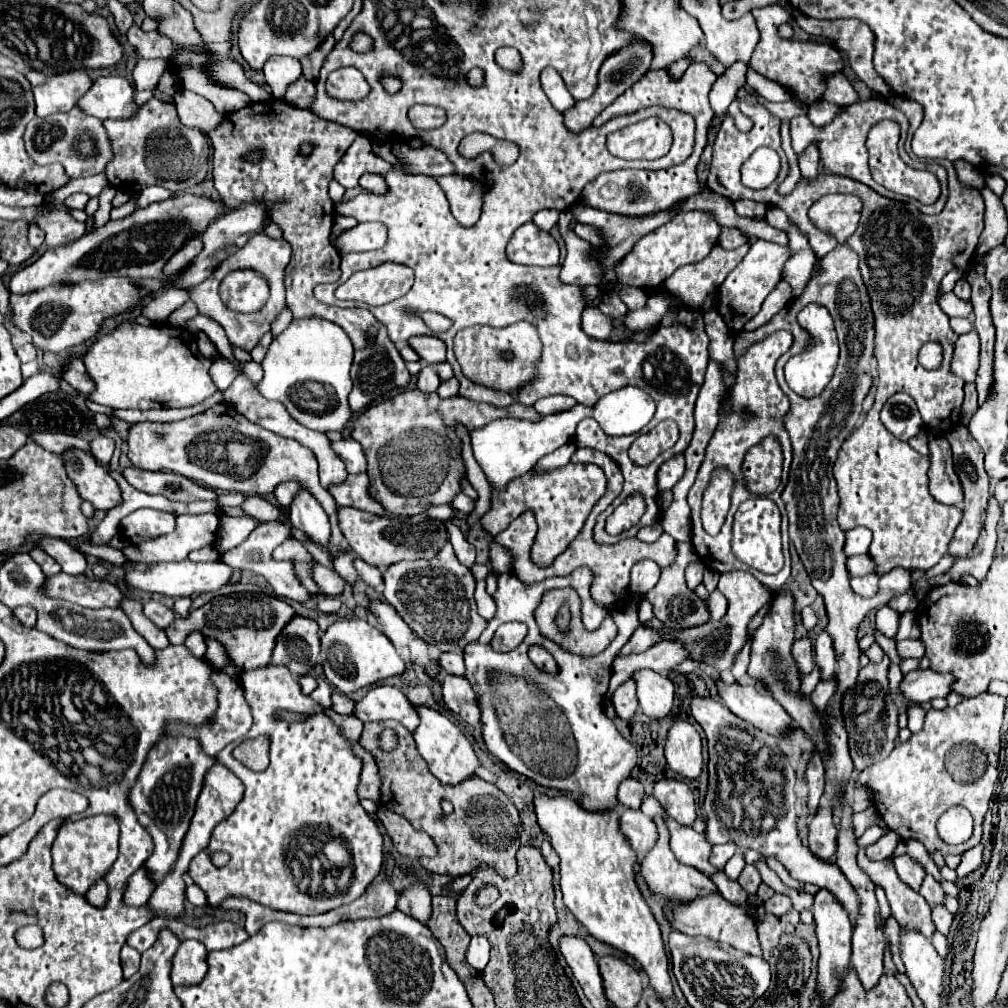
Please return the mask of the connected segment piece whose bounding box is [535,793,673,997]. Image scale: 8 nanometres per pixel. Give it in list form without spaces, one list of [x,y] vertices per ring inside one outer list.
[[[562,793],[562,795],[557,795],[557,797],[549,797],[549,795],[537,797],[537,799],[535,799],[535,813],[537,813],[537,823],[539,823],[541,831],[549,837],[551,847],[553,847],[553,849],[557,851],[557,855],[561,857],[561,891],[563,891],[563,903],[569,907],[569,911],[575,915],[575,919],[577,919],[595,939],[599,939],[599,941],[603,941],[603,943],[609,943],[609,945],[613,945],[615,949],[619,949],[619,951],[623,951],[623,953],[635,957],[635,959],[641,963],[643,971],[647,973],[649,985],[655,989],[655,993],[657,993],[659,997],[673,997],[671,979],[669,979],[669,971],[667,971],[669,961],[667,961],[665,945],[663,945],[663,939],[661,939],[661,929],[659,929],[659,925],[657,925],[657,921],[655,921],[655,917],[653,917],[653,913],[651,913],[651,909],[649,909],[649,905],[645,903],[645,899],[643,899],[643,895],[641,895],[641,891],[639,891],[639,887],[637,887],[637,883],[635,883],[635,873],[637,873],[637,871],[635,871],[635,865],[637,865],[637,857],[635,857],[635,855],[637,855],[637,853],[631,851],[629,841],[621,835],[617,809],[611,809],[611,811],[587,811],[587,809],[583,809],[583,807],[579,805],[573,796]]]

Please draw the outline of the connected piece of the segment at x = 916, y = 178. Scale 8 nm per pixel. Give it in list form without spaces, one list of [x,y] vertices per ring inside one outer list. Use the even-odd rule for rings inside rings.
[[[879,121],[871,127],[871,131],[867,133],[867,151],[869,151],[869,169],[873,179],[883,185],[885,189],[891,189],[895,193],[907,195],[917,199],[923,205],[931,205],[937,201],[941,187],[939,187],[939,179],[931,173],[931,171],[919,171],[913,169],[909,165],[903,163],[903,159],[897,153],[897,139],[899,139],[899,123],[895,121]]]

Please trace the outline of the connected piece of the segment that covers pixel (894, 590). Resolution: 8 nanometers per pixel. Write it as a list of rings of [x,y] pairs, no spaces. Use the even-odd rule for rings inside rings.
[[[825,195],[813,207],[809,209],[811,221],[829,233],[837,237],[839,243],[829,255],[819,259],[819,271],[815,277],[809,281],[805,293],[783,307],[767,325],[751,331],[751,333],[739,333],[735,337],[735,357],[739,357],[745,349],[745,345],[755,343],[769,333],[777,329],[787,329],[793,335],[793,345],[791,349],[778,359],[775,366],[775,375],[779,379],[779,387],[789,395],[791,409],[789,415],[785,417],[785,427],[789,431],[789,437],[793,441],[793,465],[789,473],[789,483],[783,491],[783,501],[785,509],[789,515],[789,539],[795,545],[813,587],[825,601],[827,617],[829,623],[825,631],[831,635],[837,651],[837,679],[839,679],[839,691],[837,695],[829,701],[829,715],[831,715],[831,759],[825,763],[825,775],[827,775],[827,785],[825,785],[825,795],[833,799],[847,787],[851,771],[853,771],[853,761],[849,757],[849,747],[847,747],[847,731],[843,727],[843,715],[839,715],[839,701],[843,697],[843,691],[855,683],[855,675],[859,673],[859,643],[857,643],[857,627],[865,619],[865,615],[871,611],[886,605],[891,598],[901,595],[911,588],[911,574],[902,567],[896,567],[882,577],[884,587],[882,591],[871,599],[865,599],[857,595],[851,589],[851,577],[847,571],[847,555],[843,551],[845,547],[845,533],[837,523],[837,507],[839,507],[839,495],[837,495],[837,483],[833,477],[833,463],[837,459],[837,451],[841,449],[847,433],[857,425],[863,409],[863,397],[867,395],[871,387],[871,361],[873,361],[873,349],[875,349],[875,317],[871,311],[871,299],[869,293],[863,285],[861,273],[859,273],[859,259],[857,253],[847,247],[847,237],[857,229],[859,217],[861,217],[861,199],[855,195]],[[817,303],[825,305],[827,311],[831,313],[835,321],[835,331],[839,337],[839,361],[835,367],[835,375],[829,381],[829,385],[823,389],[821,395],[813,399],[799,397],[789,389],[783,377],[783,367],[789,357],[797,355],[799,351],[805,349],[807,345],[807,333],[799,327],[797,323],[797,313],[801,307]]]

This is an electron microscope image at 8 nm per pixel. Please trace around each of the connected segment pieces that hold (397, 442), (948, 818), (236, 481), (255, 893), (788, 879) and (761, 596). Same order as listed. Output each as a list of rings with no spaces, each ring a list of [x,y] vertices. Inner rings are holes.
[[[419,389],[403,391],[393,399],[369,405],[355,419],[351,429],[351,437],[361,443],[367,457],[369,495],[379,501],[389,515],[415,515],[429,507],[451,503],[451,499],[461,493],[459,483],[465,475],[455,427],[463,425],[467,431],[475,431],[503,417],[525,421],[541,419],[533,407],[511,405],[507,409],[497,409],[461,395],[441,399],[437,393],[421,393]]]
[[[951,807],[937,821],[937,833],[947,845],[961,845],[973,835],[973,817],[965,807]]]
[[[219,403],[205,413],[175,421],[175,423],[137,423],[129,427],[127,457],[137,469],[145,471],[173,471],[187,479],[195,479],[199,485],[211,489],[239,491],[239,493],[273,493],[281,481],[303,483],[321,503],[331,521],[329,555],[335,559],[341,551],[343,533],[337,525],[337,503],[319,485],[317,463],[311,449],[303,447],[295,439],[285,439],[251,423],[229,403]]]
[[[271,665],[263,671],[247,671],[241,673],[239,681],[255,719],[247,737],[269,737],[271,765],[259,773],[247,769],[231,757],[237,743],[227,745],[219,753],[217,761],[229,767],[243,781],[245,795],[239,807],[213,829],[209,849],[191,861],[191,879],[207,893],[213,909],[227,899],[227,895],[245,895],[259,905],[299,915],[319,915],[355,901],[379,875],[385,857],[383,835],[377,823],[365,813],[357,797],[363,761],[353,753],[353,745],[343,735],[339,725],[325,715],[317,701],[301,691],[297,677],[291,675],[287,667]],[[277,711],[303,713],[307,719],[289,723],[275,717]],[[305,827],[325,831],[331,837],[343,837],[347,841],[355,871],[349,865],[341,867],[341,873],[335,875],[331,871],[327,873],[325,867],[319,885],[297,887],[287,863],[287,847]],[[211,851],[225,851],[231,855],[231,861],[217,869],[209,859]],[[347,883],[351,883],[351,891],[347,891]]]
[[[769,857],[769,859],[767,859],[767,865],[781,877],[781,881],[783,881],[787,887],[793,887],[793,889],[799,887],[799,883],[789,875],[789,871],[787,871],[775,857]]]
[[[747,571],[723,573],[721,575],[721,587],[725,587],[725,597],[729,597],[729,613],[719,623],[709,621],[709,623],[689,627],[689,629],[667,629],[667,627],[663,627],[663,623],[659,619],[653,619],[653,627],[663,635],[665,641],[671,641],[671,643],[681,641],[689,653],[689,659],[703,661],[703,663],[715,667],[717,673],[733,667],[737,653],[743,649],[743,645],[747,641],[749,621],[757,615],[759,609],[763,609],[771,601],[769,587],[763,587],[763,583],[759,583]]]

